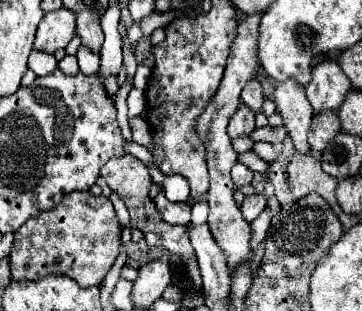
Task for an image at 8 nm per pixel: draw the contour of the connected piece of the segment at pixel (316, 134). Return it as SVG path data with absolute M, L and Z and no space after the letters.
M327 110L327 114L315 114L311 120L311 130L309 130L311 148L321 154L339 130L341 130L341 122L335 110Z

